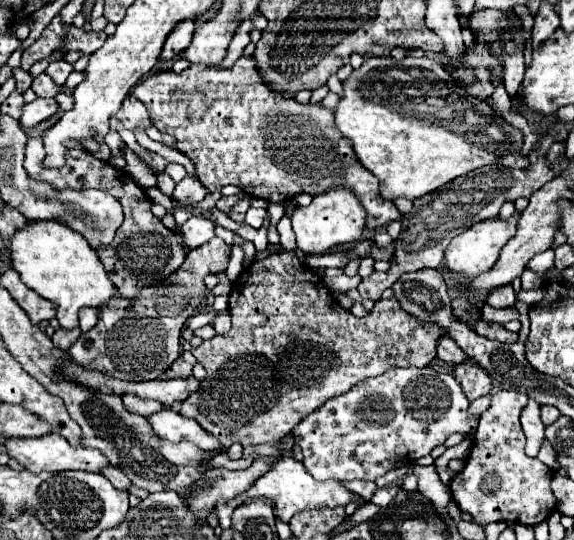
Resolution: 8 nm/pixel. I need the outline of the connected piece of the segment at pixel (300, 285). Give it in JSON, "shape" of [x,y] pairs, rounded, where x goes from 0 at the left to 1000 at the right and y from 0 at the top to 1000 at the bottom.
{"shape":[[[510,467],[469,470],[427,496],[406,522],[399,578],[406,589],[402,611],[395,619],[375,619],[368,630],[333,648],[343,670],[354,674],[361,696],[350,704],[347,722],[319,744],[315,767],[340,774],[385,819],[420,819],[423,826],[497,811],[535,767],[573,737],[678,681],[747,678],[761,656],[765,626],[775,622],[772,604],[716,585],[699,570],[692,552],[660,556],[636,589],[618,589],[608,574],[594,570],[556,504],[524,489]]]}

